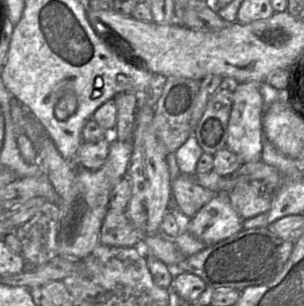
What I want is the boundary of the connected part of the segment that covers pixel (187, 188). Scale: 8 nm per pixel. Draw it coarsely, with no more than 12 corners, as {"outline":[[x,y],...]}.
{"outline":[[179,175],[171,193],[179,209],[193,217],[218,193]]}

